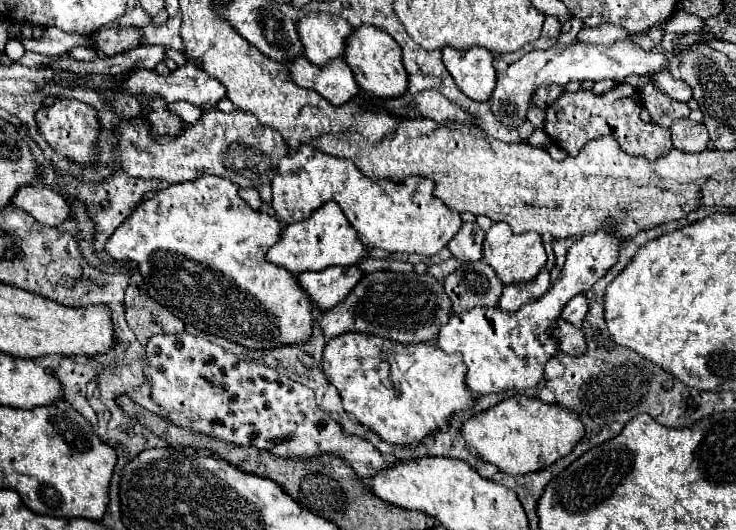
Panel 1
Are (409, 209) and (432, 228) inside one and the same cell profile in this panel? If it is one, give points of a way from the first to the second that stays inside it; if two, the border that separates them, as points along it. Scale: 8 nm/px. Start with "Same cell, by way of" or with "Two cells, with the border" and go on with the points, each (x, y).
Same cell, by way of (425, 216)

